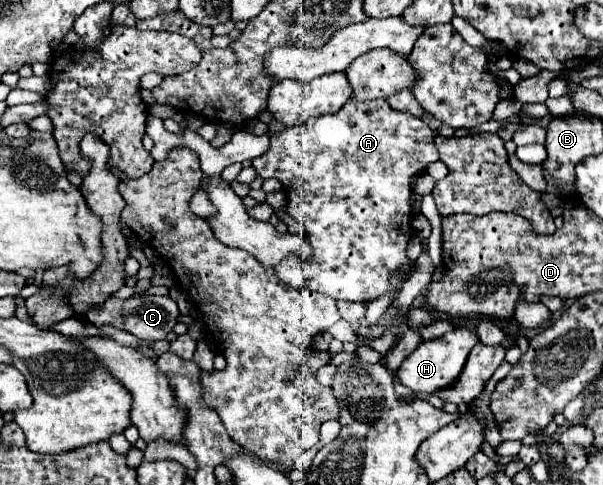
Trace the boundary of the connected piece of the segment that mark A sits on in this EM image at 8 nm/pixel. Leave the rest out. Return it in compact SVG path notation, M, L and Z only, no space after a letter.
M353 97L333 115L321 115L271 135L269 151L253 159L253 167L263 179L275 177L283 183L287 213L304 226L313 249L311 261L303 261L297 255L287 255L279 261L275 265L277 281L297 291L309 287L311 291L345 301L377 299L387 291L393 291L393 277L399 277L403 285L411 277L413 267L413 261L407 257L409 237L415 233L411 227L411 185L413 177L421 175L427 163L439 159L433 137L433 129L423 119L391 109L385 99L359 101Z

